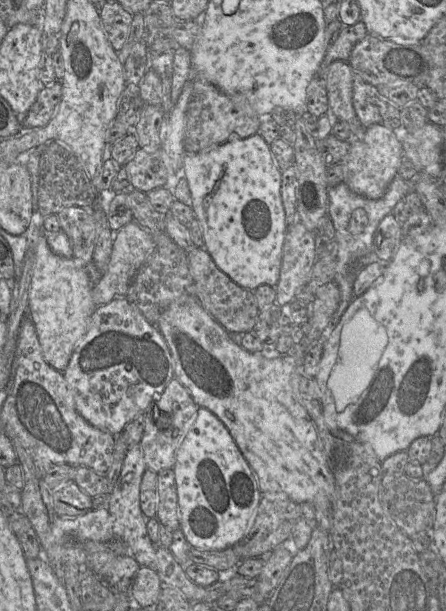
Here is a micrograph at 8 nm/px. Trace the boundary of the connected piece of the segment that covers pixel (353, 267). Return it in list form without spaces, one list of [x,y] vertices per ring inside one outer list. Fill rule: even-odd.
[[[397,175],[388,186],[385,194],[379,199],[368,199],[353,192],[345,182],[328,189],[327,215],[332,219],[335,228],[335,240],[338,244],[336,272],[334,282],[340,291],[338,313],[334,319],[337,323],[354,298],[353,284],[359,271],[366,265],[376,262],[372,252],[373,237],[381,220],[392,213],[395,205],[409,192],[414,191],[414,184]]]

